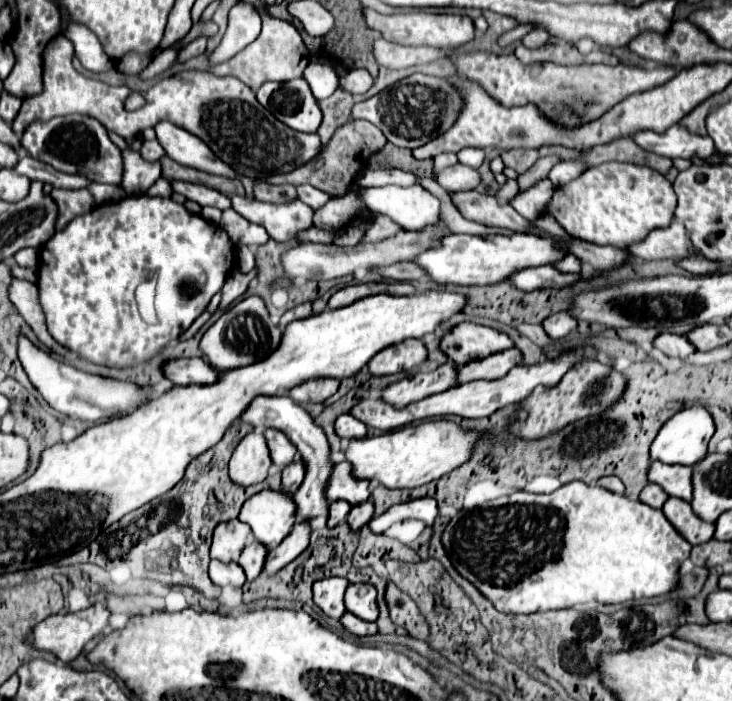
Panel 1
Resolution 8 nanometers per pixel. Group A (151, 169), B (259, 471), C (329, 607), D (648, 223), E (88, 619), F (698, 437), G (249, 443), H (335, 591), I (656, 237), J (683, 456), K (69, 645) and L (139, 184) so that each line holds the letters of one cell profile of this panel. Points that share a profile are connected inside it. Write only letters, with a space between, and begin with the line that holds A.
A L
B G
C H
D
E K
F J
I

